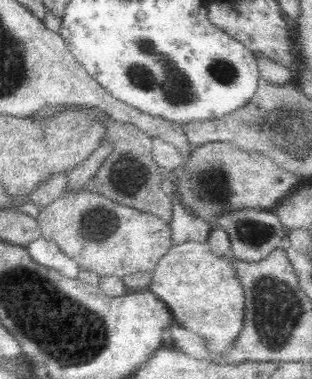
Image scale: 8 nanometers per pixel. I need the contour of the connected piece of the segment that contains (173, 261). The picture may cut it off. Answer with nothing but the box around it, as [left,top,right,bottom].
[149,241,245,361]

